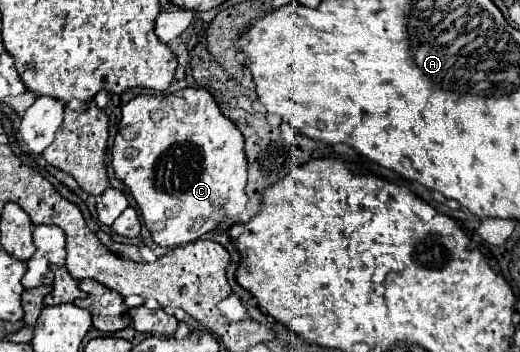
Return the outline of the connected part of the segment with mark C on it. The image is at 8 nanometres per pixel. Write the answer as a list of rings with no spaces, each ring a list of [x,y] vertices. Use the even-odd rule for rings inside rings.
[[[180,89],[176,93],[164,93],[164,95],[136,95],[132,101],[128,101],[122,107],[122,121],[118,125],[118,133],[116,133],[114,147],[112,147],[112,167],[114,167],[116,177],[130,189],[132,197],[138,203],[144,225],[148,227],[154,243],[160,245],[160,247],[178,247],[178,245],[184,245],[184,243],[198,241],[208,231],[216,229],[222,219],[240,215],[246,209],[246,203],[248,203],[248,195],[244,191],[246,175],[248,175],[248,159],[246,159],[246,153],[244,153],[244,135],[240,133],[240,129],[230,119],[226,119],[222,115],[216,99],[206,89]]]

